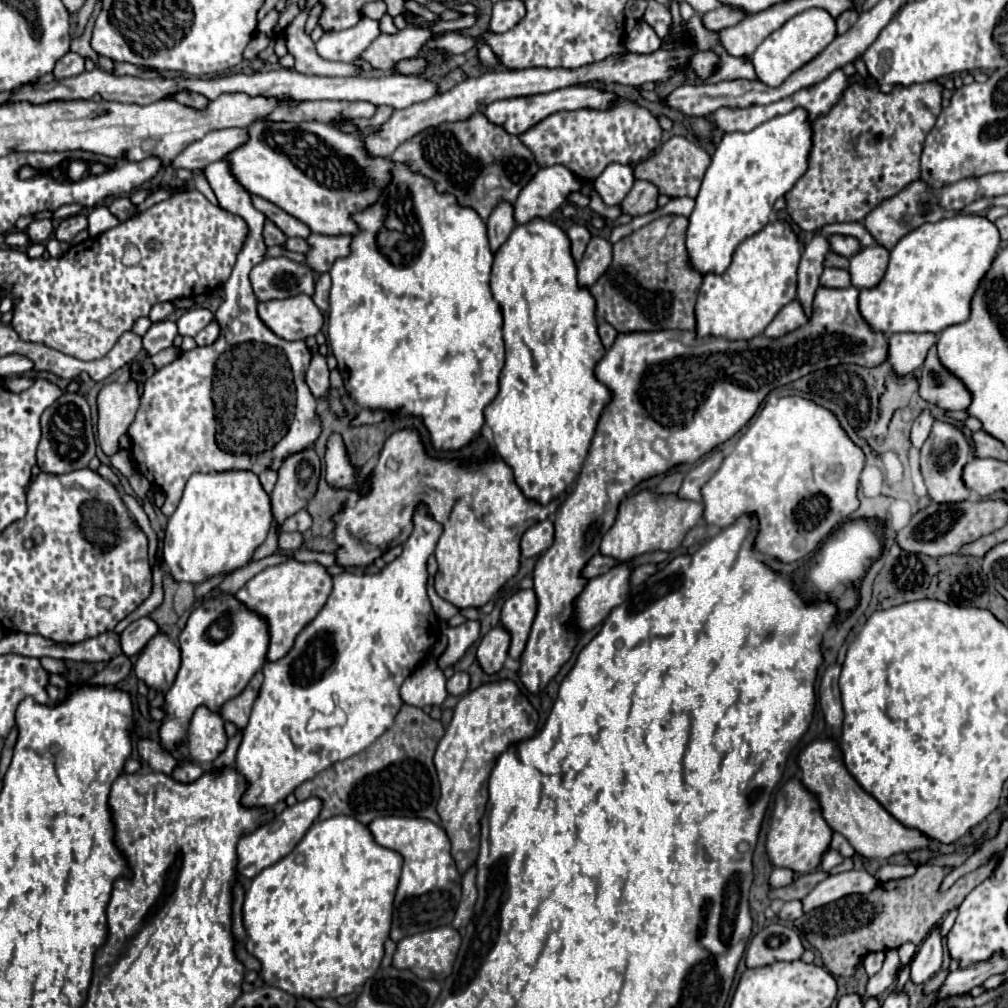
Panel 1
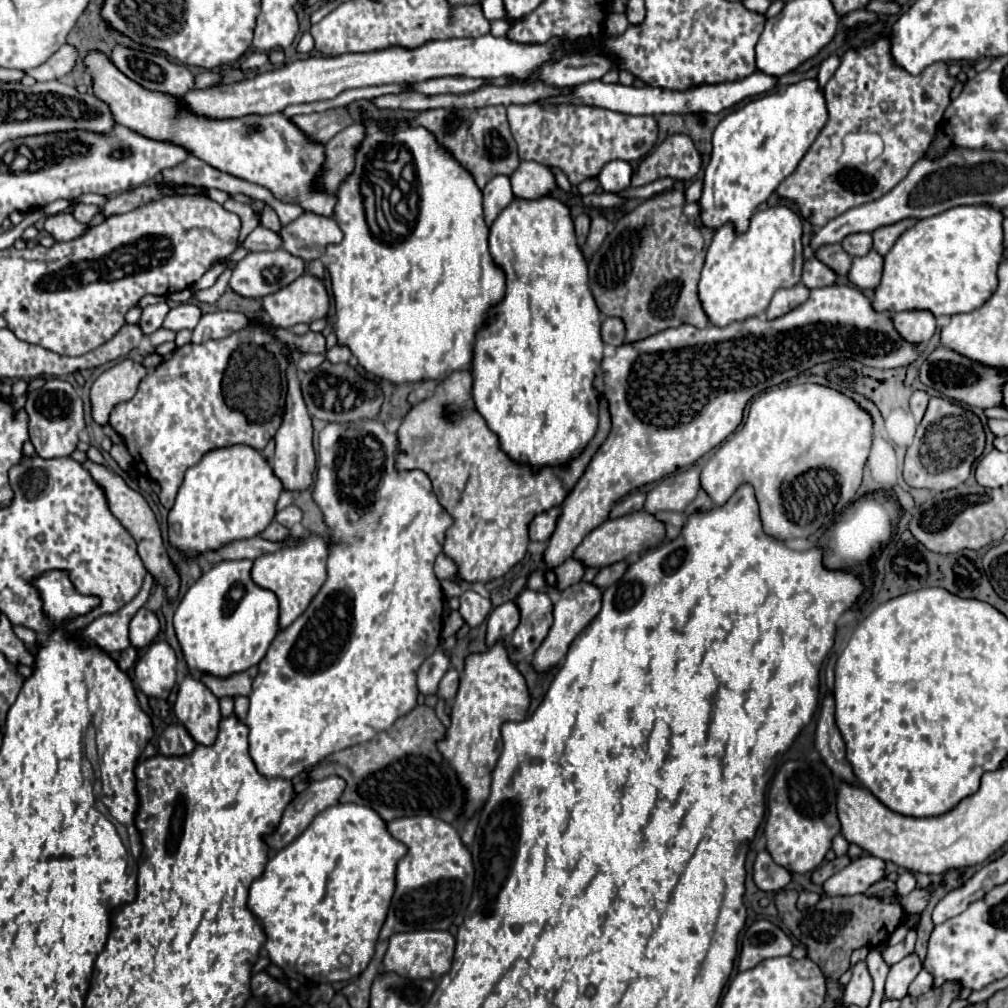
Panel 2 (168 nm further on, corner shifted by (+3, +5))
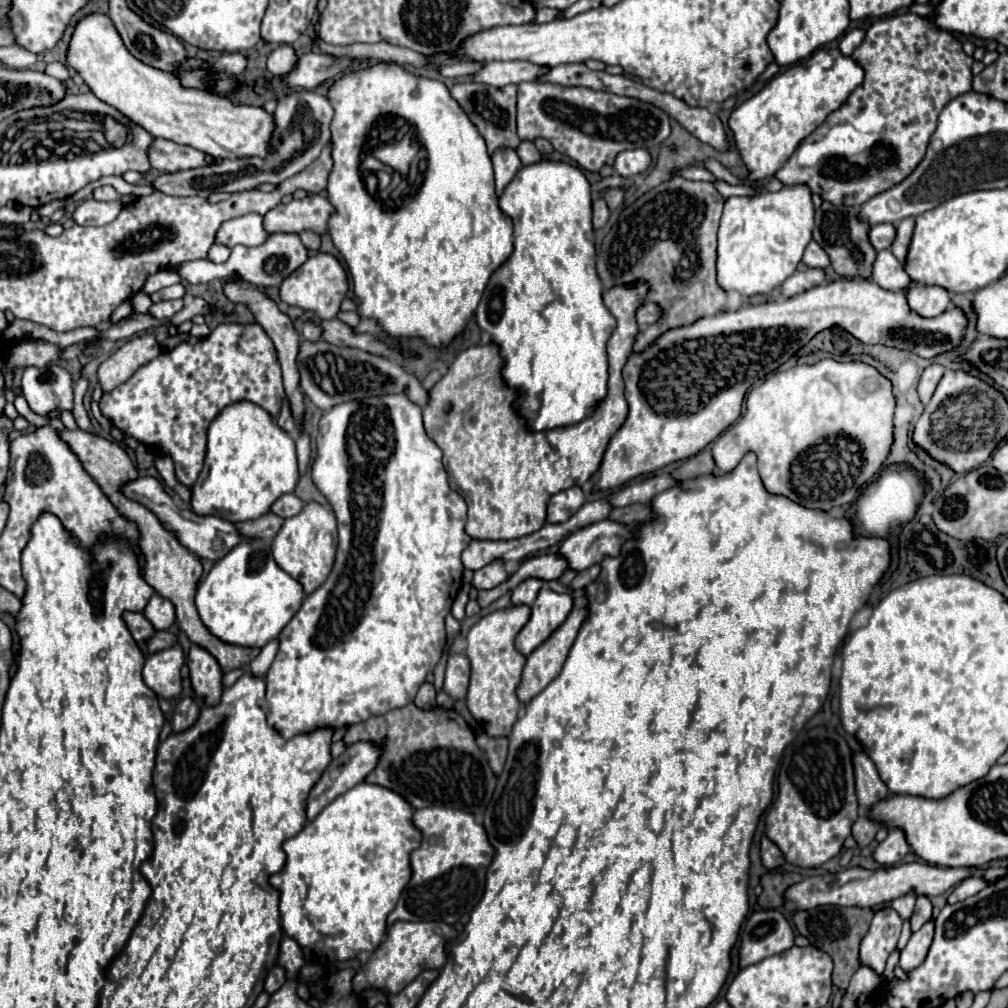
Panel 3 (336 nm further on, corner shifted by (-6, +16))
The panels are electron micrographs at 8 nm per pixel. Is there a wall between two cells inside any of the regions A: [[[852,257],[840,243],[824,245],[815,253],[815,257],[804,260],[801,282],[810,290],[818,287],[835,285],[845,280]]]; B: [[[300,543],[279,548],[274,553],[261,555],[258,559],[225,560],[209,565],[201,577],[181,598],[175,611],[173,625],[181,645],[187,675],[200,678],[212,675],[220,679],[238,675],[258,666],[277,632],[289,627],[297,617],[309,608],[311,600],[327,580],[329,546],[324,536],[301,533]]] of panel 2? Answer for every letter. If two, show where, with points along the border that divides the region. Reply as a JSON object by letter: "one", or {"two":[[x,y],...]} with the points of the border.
{"A":{"two":[[815,257],[829,266],[841,279]]},"B":{"two":[[254,560],[249,576],[258,586],[270,590],[275,595],[280,629]]}}

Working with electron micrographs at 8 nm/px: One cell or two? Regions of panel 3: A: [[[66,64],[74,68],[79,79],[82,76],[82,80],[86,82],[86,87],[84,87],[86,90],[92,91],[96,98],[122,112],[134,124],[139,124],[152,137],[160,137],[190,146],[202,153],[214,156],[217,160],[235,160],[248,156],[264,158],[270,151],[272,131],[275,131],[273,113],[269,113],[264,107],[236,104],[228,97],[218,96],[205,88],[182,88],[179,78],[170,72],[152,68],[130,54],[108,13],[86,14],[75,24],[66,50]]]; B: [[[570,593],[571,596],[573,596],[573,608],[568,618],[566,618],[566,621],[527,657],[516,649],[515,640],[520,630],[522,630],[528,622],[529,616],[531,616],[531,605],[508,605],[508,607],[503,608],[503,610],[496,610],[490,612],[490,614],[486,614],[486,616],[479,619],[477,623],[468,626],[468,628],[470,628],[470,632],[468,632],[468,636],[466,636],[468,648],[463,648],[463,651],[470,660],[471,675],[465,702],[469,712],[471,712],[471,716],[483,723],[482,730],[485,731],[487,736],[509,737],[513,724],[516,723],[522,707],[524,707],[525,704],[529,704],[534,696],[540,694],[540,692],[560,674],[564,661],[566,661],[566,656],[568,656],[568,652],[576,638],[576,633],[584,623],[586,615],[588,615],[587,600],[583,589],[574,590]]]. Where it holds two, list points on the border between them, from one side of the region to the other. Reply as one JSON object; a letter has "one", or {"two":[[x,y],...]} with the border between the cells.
{"A":"one","B":{"two":[[527,657],[515,689],[515,695],[523,706]]}}

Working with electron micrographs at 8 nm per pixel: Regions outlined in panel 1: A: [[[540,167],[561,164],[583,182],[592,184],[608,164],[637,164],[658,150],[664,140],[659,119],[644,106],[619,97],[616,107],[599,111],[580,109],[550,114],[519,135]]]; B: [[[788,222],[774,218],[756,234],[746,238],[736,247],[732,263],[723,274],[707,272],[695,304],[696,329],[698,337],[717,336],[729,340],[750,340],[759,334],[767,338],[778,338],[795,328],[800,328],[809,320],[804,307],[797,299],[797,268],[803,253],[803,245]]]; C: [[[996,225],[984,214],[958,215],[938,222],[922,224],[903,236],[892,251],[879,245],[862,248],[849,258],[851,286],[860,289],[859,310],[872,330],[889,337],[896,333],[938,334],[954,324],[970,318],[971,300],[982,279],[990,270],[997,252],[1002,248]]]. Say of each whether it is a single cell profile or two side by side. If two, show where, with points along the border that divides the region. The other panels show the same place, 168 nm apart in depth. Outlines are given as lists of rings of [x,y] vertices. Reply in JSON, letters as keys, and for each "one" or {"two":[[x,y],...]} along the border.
{"A":"one","B":{"two":[[796,299],[786,303],[773,316],[765,326],[764,332]]},"C":{"two":[[890,251],[887,266],[881,279],[872,287],[860,290]]}}

